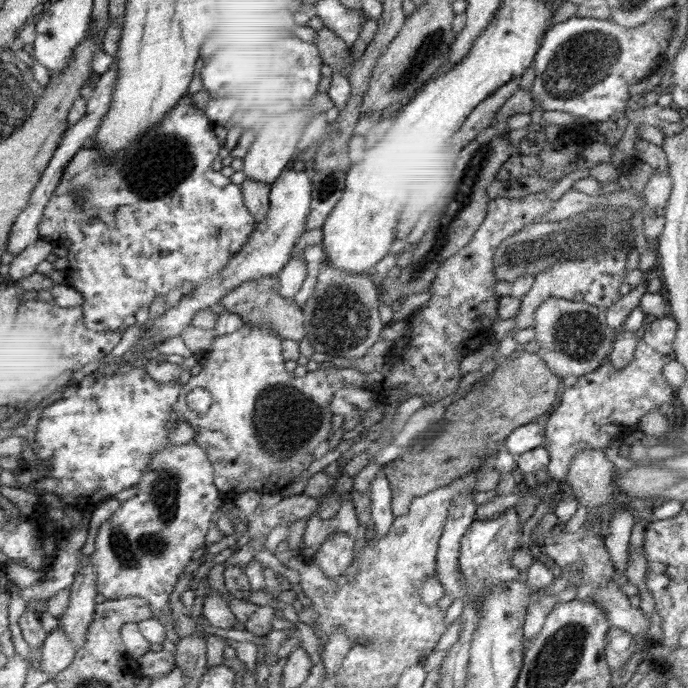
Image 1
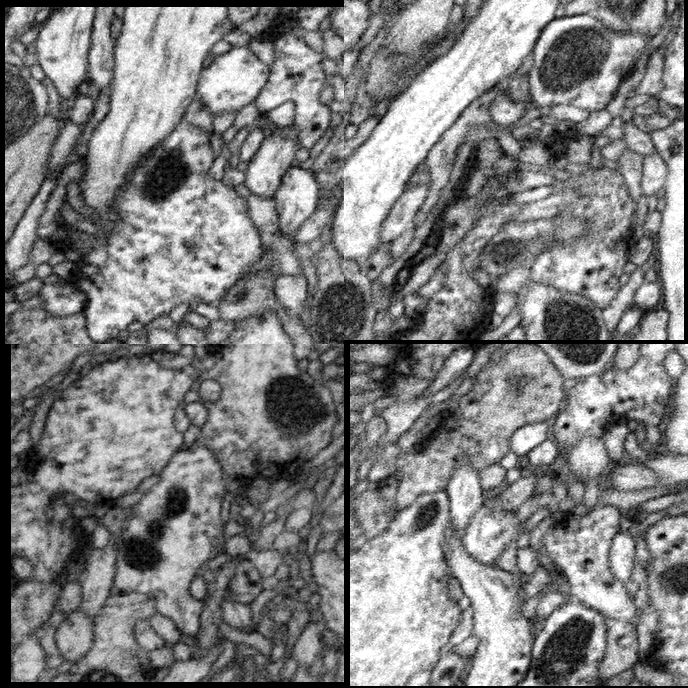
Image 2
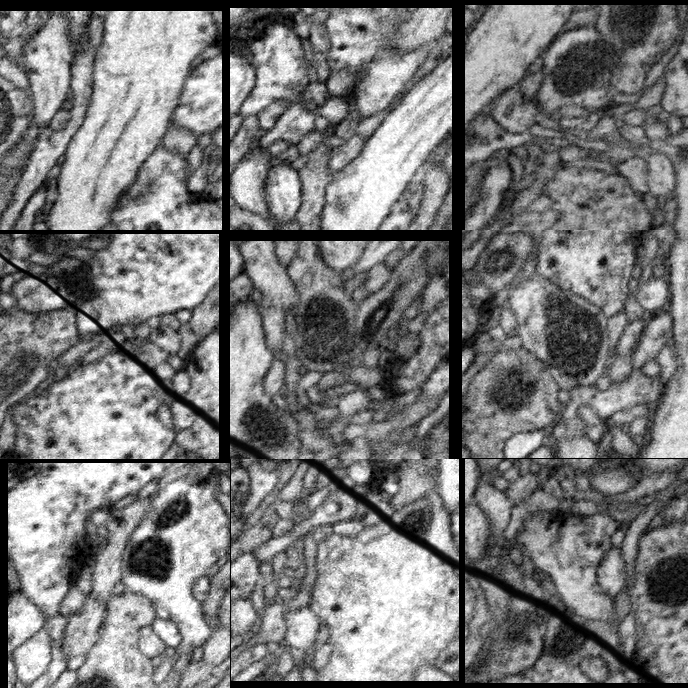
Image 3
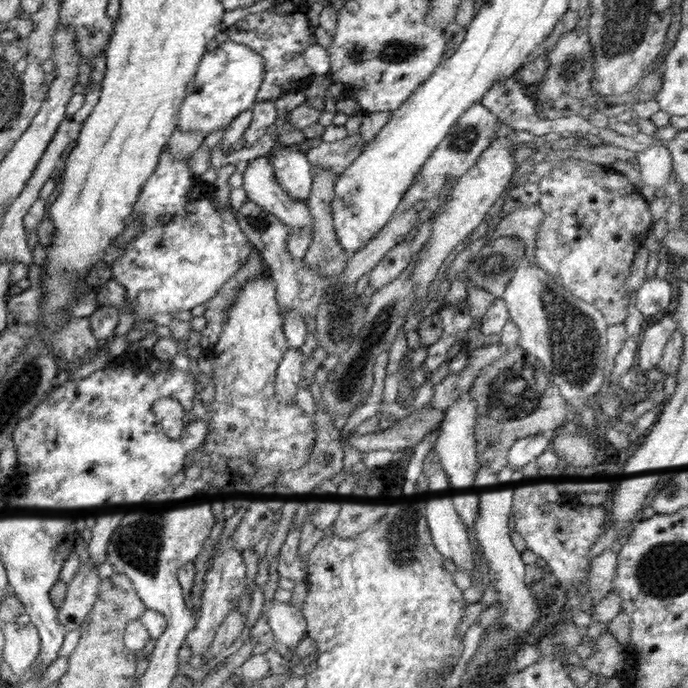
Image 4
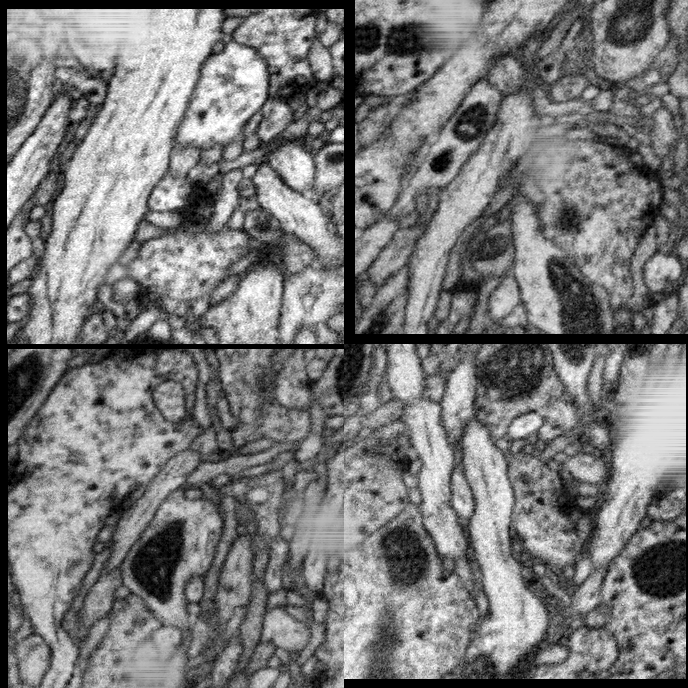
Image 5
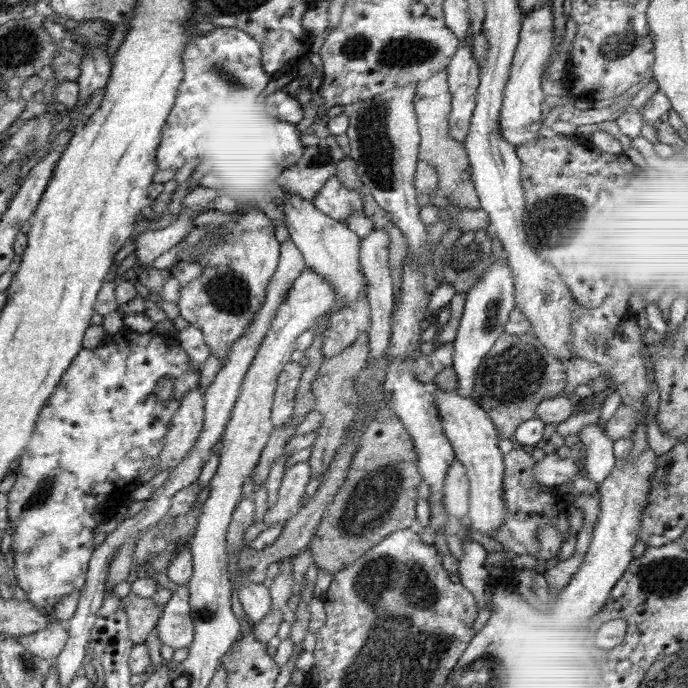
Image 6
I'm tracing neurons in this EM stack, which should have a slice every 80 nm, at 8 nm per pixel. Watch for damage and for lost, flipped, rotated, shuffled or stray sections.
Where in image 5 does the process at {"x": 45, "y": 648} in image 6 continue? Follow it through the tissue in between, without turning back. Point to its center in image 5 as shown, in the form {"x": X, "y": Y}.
{"x": 35, "y": 656}

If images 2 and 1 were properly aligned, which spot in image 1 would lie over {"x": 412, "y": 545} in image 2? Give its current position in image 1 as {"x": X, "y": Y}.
{"x": 407, "y": 547}

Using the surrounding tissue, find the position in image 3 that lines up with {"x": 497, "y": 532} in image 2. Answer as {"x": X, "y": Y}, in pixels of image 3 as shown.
{"x": 491, "y": 538}

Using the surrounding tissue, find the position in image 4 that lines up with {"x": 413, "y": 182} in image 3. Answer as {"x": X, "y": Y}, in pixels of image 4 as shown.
{"x": 424, "y": 176}

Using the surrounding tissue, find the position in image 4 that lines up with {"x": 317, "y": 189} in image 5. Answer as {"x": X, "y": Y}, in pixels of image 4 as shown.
{"x": 311, "y": 185}

